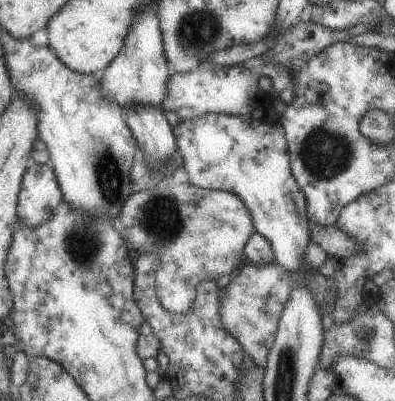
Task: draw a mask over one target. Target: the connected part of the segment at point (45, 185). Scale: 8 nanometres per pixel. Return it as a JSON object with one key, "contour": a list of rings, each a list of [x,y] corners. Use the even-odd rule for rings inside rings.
{"contour":[[[46,163],[30,164],[21,182],[16,214],[19,223],[36,228],[53,217],[56,207],[63,201],[55,172]]]}

